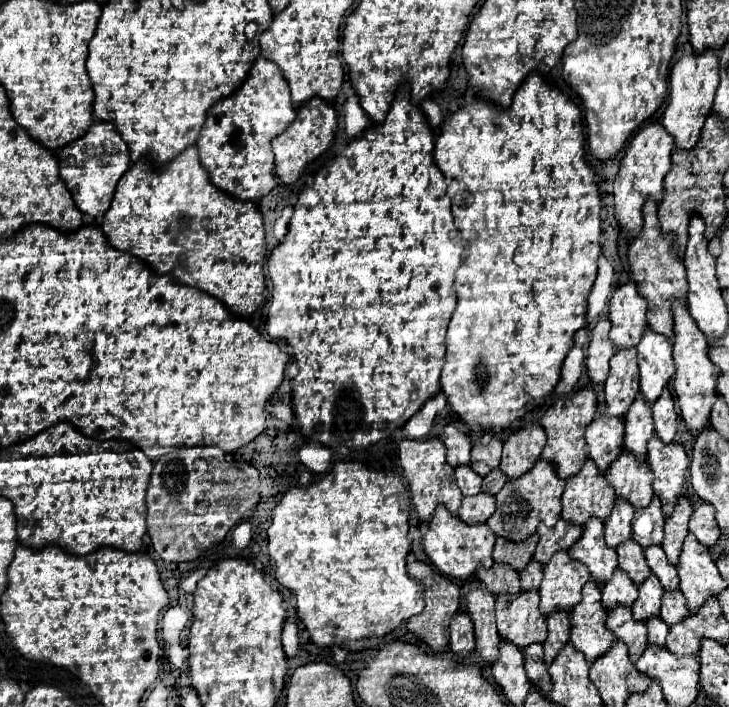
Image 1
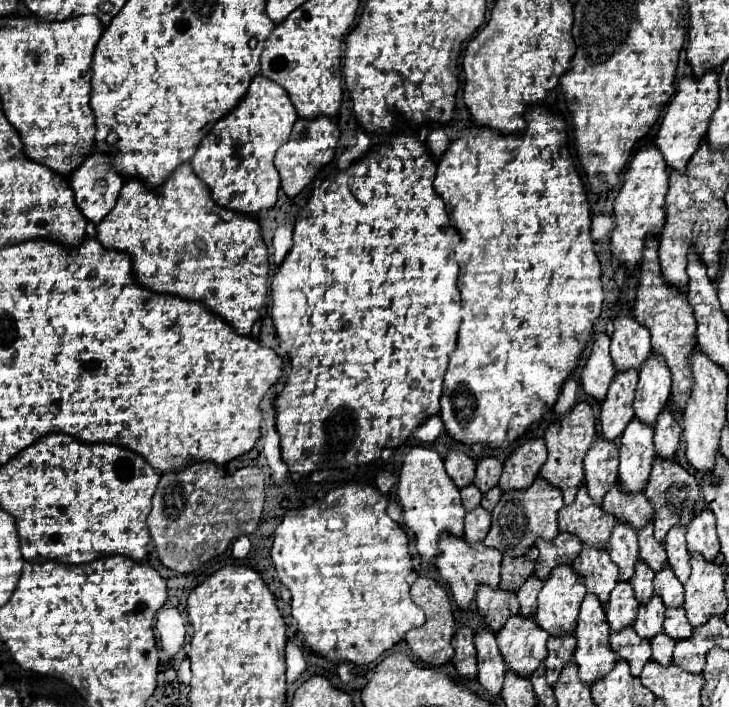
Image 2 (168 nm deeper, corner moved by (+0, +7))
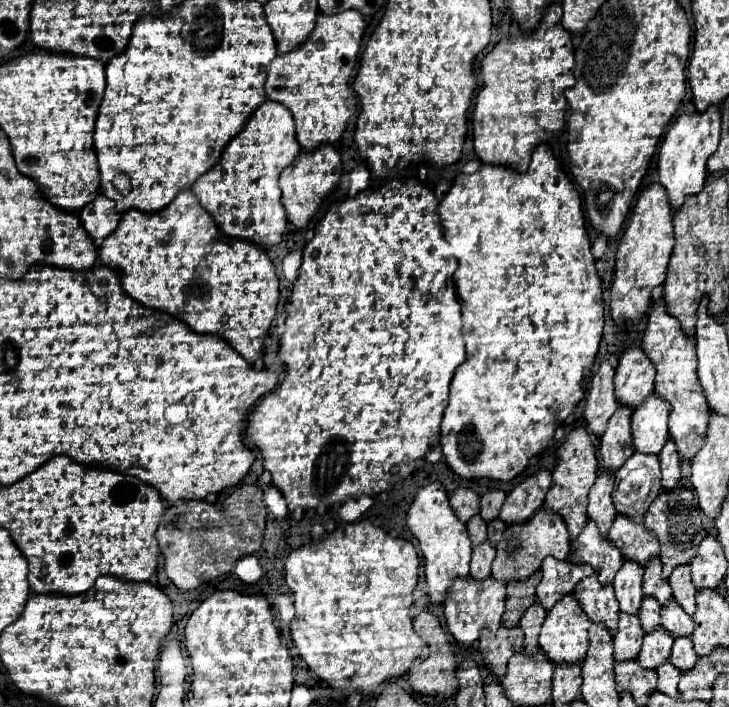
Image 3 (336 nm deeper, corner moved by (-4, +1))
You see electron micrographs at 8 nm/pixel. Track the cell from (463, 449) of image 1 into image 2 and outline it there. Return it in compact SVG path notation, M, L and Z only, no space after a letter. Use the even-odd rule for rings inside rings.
M450 449L444 463L446 463L448 475L454 479L454 483L458 487L466 487L474 479L476 461L472 457L468 457L466 453L462 453L458 449Z

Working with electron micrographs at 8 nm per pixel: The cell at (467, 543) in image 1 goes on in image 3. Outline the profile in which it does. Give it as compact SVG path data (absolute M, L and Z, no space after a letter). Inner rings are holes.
M472 577L454 581L448 603L444 603L444 617L446 617L446 629L452 633L454 643L462 647L470 647L480 639L482 629L498 629L502 613L504 613L504 597L506 597L506 585L496 581L494 577L488 577L486 581L476 581Z

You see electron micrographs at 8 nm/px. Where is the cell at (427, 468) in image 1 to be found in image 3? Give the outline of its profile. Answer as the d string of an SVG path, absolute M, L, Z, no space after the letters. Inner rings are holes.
M430 483L426 487L420 487L416 493L414 503L408 511L408 527L414 533L414 537L420 543L420 551L424 555L424 567L426 567L426 593L430 597L430 603L444 603L448 597L448 591L452 583L458 577L468 577L470 573L470 555L472 545L466 533L466 525L456 517L448 503L448 495L440 483Z

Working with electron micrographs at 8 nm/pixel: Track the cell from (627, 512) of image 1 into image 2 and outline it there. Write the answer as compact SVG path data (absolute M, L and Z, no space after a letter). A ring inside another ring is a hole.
M618 521L610 535L610 557L620 569L620 581L630 581L638 559L638 531L630 523Z

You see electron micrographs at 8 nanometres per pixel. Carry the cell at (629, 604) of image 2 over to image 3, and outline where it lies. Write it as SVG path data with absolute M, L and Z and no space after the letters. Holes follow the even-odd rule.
M620 613L620 621L618 621L618 631L614 635L614 657L616 661L626 661L630 657L638 657L640 647L642 647L642 625L638 621L638 617Z

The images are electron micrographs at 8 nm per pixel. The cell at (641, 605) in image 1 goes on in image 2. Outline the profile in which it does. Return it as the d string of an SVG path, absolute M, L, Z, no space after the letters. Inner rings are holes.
M652 595L648 603L642 603L634 621L634 631L644 637L644 639L652 639L654 635L658 635L662 631L662 621L664 621L664 603L662 599L658 599L658 595Z

